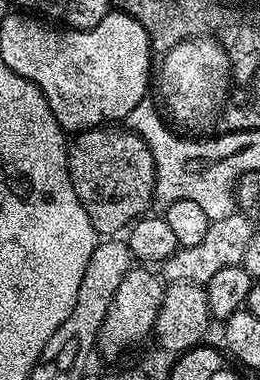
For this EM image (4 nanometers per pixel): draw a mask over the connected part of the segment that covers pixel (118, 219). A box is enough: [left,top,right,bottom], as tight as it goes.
[68,125,156,237]

